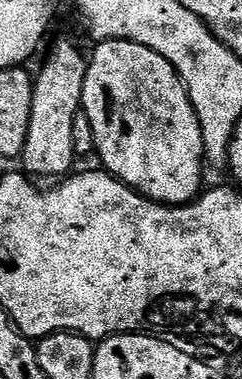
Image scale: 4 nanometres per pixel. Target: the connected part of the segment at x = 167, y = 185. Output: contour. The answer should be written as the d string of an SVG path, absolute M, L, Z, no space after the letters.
M102 40L96 47L93 56L91 52L87 60L81 107L91 122L91 130L95 130L95 156L96 159L101 159L100 167L110 176L123 181L124 184L129 185L136 192L140 192L148 200L155 200L158 204L176 206L196 200L203 188L203 185L201 185L201 164L206 163L203 130L199 130L199 118L191 106L191 98L187 94L185 84L178 76L177 71L171 66L171 62L167 62L167 58L155 54L155 50L151 50L147 46L139 46L130 40Z

